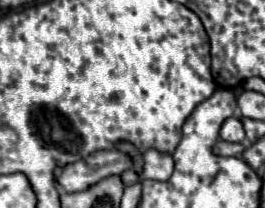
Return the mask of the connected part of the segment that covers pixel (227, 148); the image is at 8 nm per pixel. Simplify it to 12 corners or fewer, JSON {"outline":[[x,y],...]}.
{"outline":[[219,140],[213,146],[217,156],[239,156],[245,144]]}

